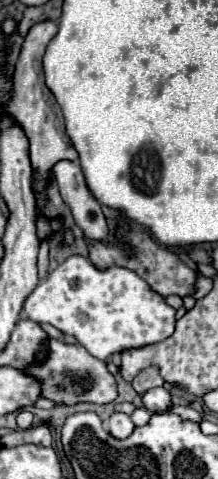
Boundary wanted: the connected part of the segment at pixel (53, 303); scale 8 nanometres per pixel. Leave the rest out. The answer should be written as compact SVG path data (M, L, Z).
M80 255L68 257L48 275L48 279L36 285L24 303L24 313L36 323L50 323L64 333L74 335L88 353L102 361L122 349L144 347L170 337L176 323L176 311L134 271L122 267L100 271L90 259Z

